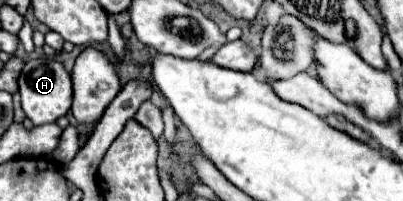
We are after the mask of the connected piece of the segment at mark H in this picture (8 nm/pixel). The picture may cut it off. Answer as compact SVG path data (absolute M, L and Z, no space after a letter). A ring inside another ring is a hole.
M46 57L30 59L24 65L18 83L20 83L22 109L26 113L26 118L23 122L26 129L32 129L33 123L34 125L54 123L58 117L68 113L68 109L72 105L72 81L70 81L70 75L68 75L68 71L64 69L62 63L58 63L54 59L46 59Z

